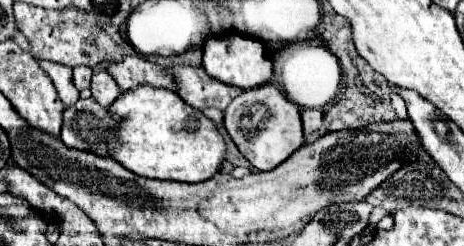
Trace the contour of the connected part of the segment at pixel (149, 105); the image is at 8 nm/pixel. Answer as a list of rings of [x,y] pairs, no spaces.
[[[138,86],[122,92],[108,112],[120,120],[114,140],[106,142],[110,156],[130,172],[144,178],[176,182],[204,182],[218,172],[226,152],[222,134],[212,120],[182,102],[176,92]]]

